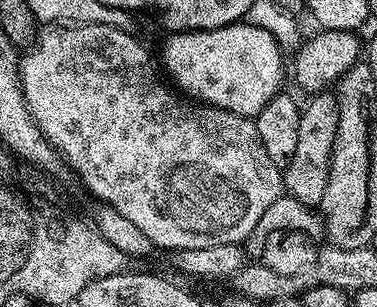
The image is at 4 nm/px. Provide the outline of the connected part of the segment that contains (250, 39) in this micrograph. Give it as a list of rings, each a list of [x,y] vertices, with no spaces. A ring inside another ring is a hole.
[[[238,22],[200,32],[174,32],[168,38],[164,71],[167,76],[169,71],[168,79],[186,97],[237,116],[256,118],[259,110],[263,110],[263,106],[267,106],[267,102],[271,102],[271,98],[282,91],[283,49],[271,34],[259,26]]]

